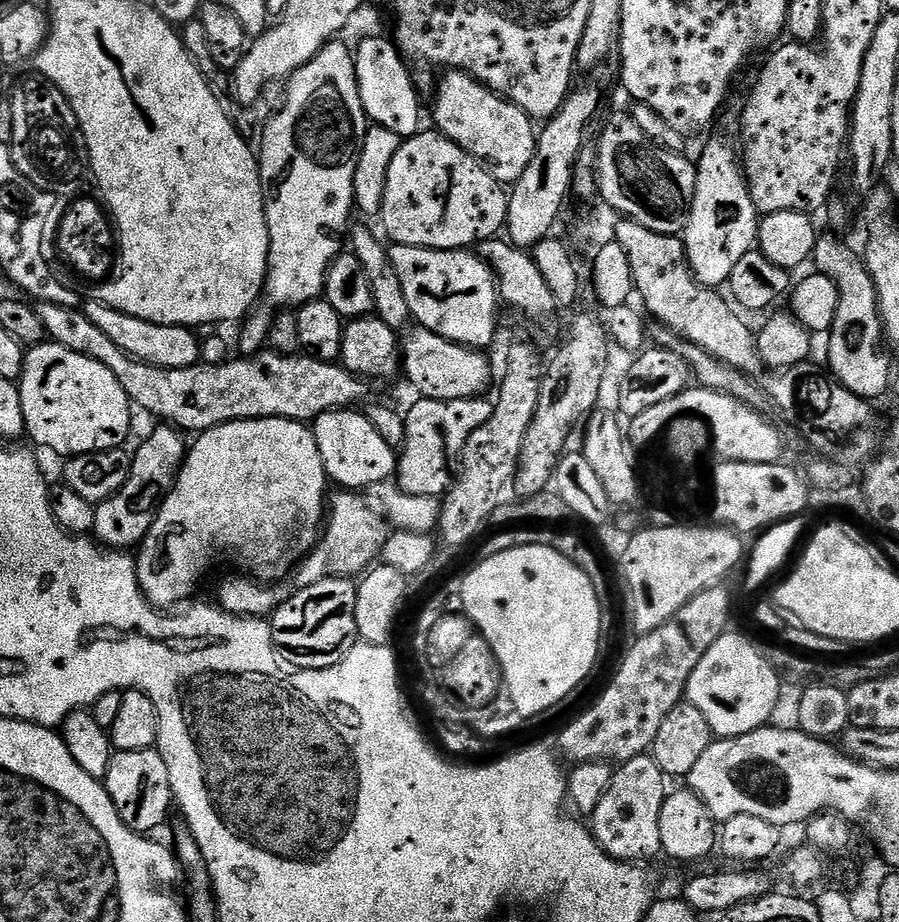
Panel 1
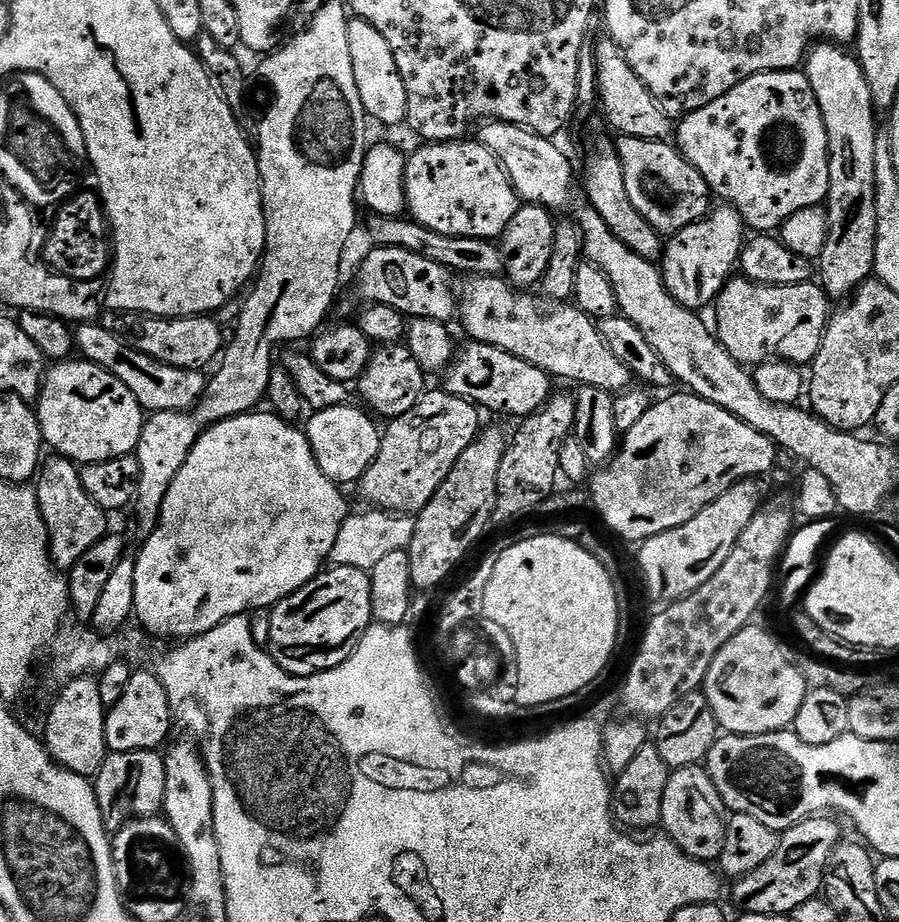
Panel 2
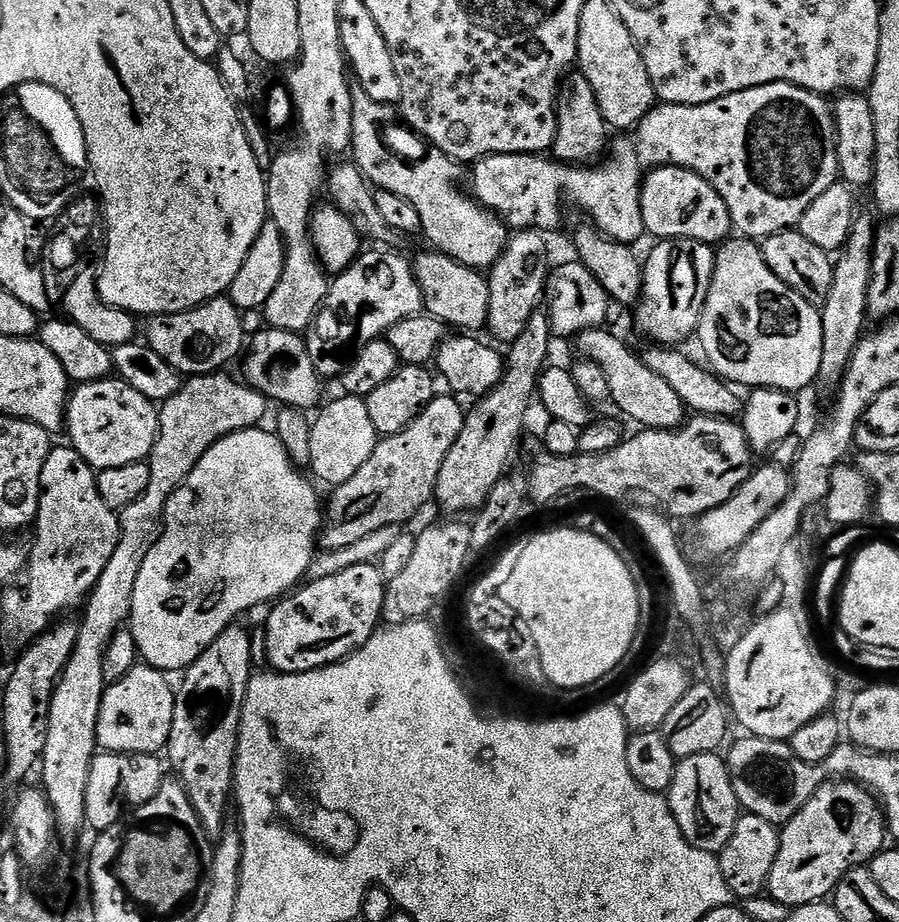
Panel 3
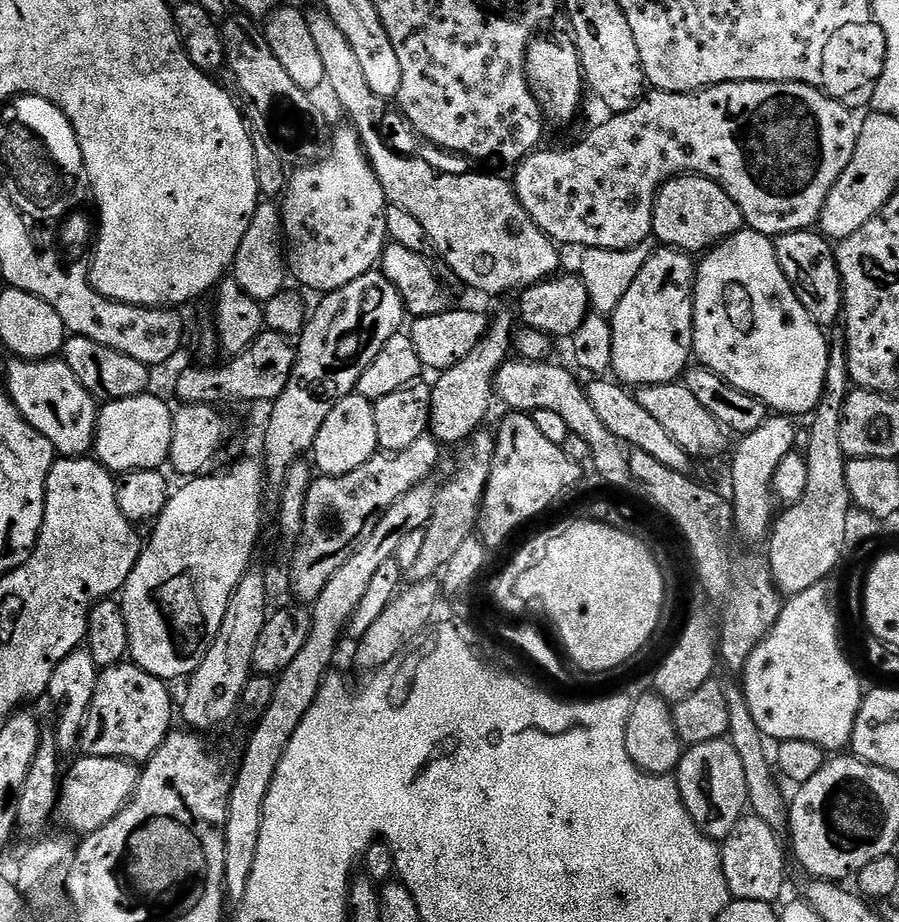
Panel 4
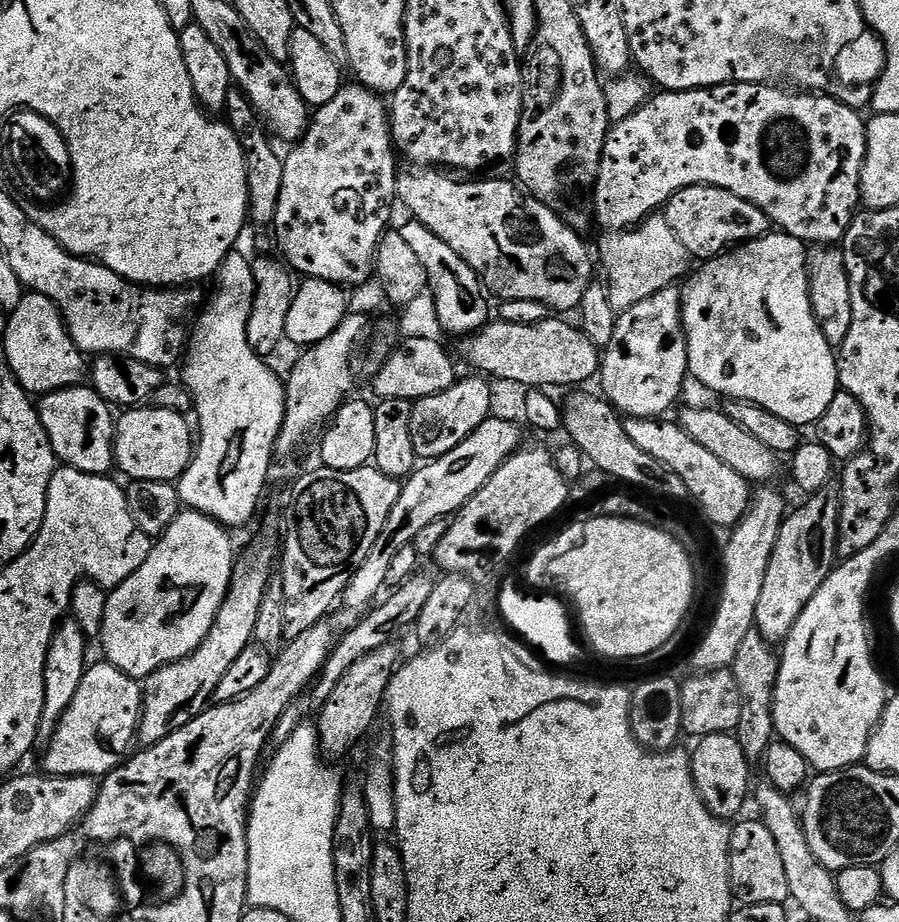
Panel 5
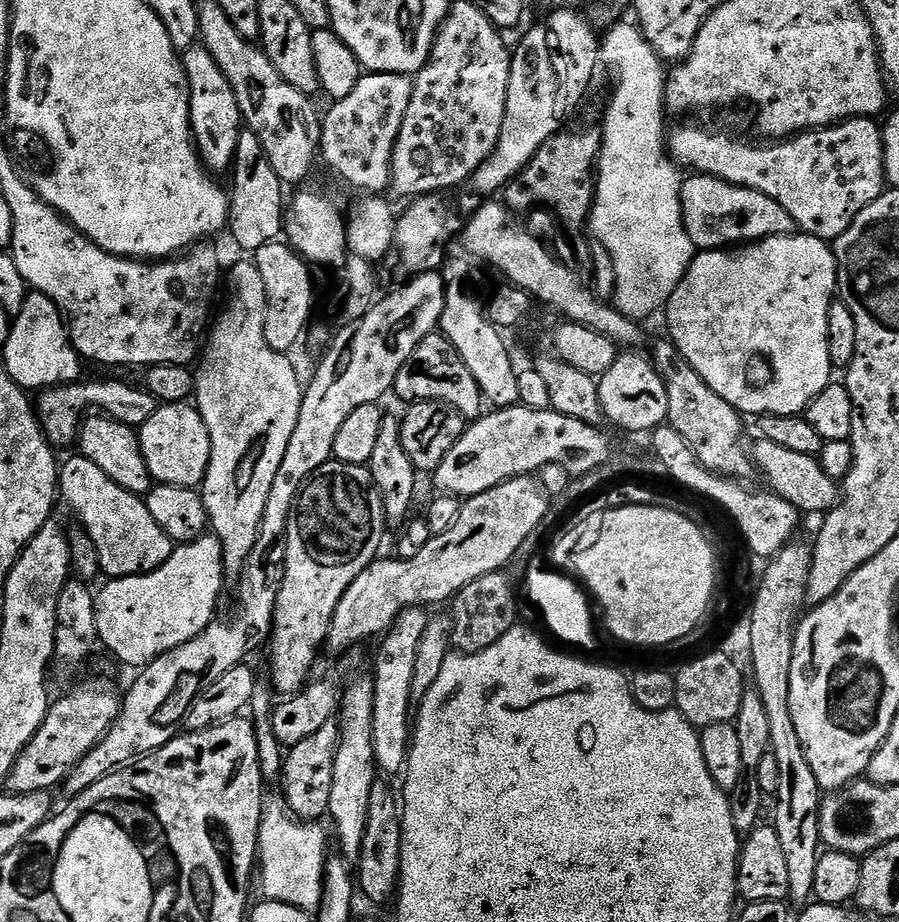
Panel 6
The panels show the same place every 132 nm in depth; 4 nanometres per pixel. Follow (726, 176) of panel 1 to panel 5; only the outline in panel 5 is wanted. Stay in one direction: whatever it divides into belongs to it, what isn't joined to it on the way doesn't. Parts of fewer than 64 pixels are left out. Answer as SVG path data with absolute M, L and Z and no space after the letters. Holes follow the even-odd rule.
M673 286L658 290L658 294L650 294L650 298L642 298L638 306L623 309L616 317L614 338L610 338L610 346L602 350L598 381L604 389L602 395L617 412L629 416L637 416L643 420L663 417L672 408L672 403L680 396L684 388L684 379L689 379L688 339L684 333L684 314L682 311L682 292Z

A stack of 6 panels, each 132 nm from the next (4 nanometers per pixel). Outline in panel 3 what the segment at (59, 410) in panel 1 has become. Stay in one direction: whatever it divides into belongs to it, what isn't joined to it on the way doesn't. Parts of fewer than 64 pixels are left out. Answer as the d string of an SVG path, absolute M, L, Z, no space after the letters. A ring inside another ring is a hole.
M109 378L89 384L76 384L68 397L66 417L67 443L92 468L130 466L130 462L147 461L160 429L157 405L147 400L125 380Z

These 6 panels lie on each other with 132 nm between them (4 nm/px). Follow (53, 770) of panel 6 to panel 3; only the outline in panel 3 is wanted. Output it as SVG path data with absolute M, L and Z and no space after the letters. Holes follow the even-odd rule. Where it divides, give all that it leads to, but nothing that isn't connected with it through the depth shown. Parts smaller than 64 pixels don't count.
M140 662L135 668L126 674L118 682L107 685L104 697L100 703L98 714L98 726L96 727L96 743L105 752L146 752L149 754L160 754L167 749L170 738L170 726L174 722L174 702L176 694L174 684L169 677L161 672L159 668L152 668L149 664Z

